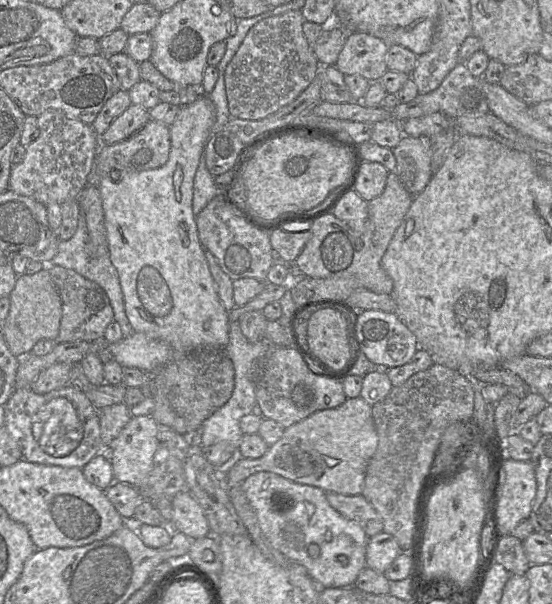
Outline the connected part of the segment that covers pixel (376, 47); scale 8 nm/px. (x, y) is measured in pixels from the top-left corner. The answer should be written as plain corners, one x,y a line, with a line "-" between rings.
347,32
335,63
344,75
358,74
370,82
379,80
388,70
386,54
389,45
364,32

